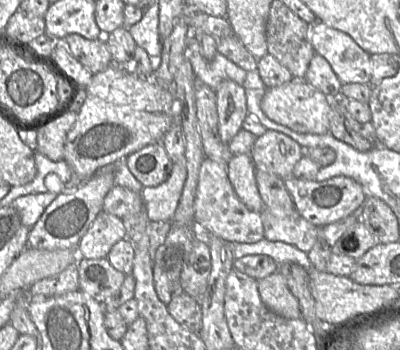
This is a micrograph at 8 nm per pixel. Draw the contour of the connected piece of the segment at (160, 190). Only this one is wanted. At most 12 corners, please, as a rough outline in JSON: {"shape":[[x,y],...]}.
{"shape":[[185,155],[140,195],[149,221],[170,221],[187,179]]}

